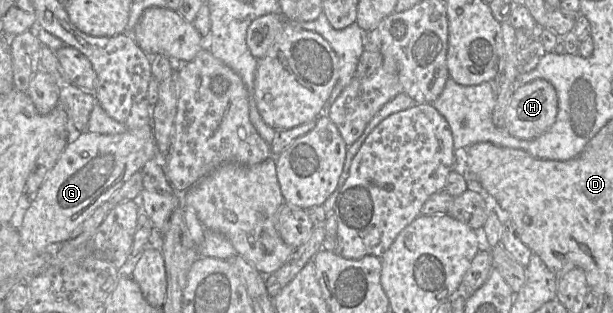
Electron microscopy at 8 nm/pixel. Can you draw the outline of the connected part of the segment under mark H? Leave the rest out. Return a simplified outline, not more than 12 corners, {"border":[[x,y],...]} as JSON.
{"border":[[548,81],[517,85],[505,129],[534,139],[553,125],[557,93]]}

